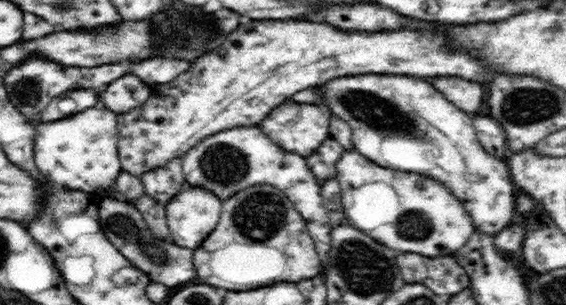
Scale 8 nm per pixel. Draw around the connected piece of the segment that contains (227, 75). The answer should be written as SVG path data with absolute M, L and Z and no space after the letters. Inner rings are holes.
M250 21L240 25L236 31L232 31L230 35L226 35L224 43L220 45L218 51L208 53L204 57L198 57L196 63L182 75L178 75L176 79L168 83L160 83L152 88L149 99L140 107L130 109L128 113L120 113L117 115L118 130L118 155L121 165L121 171L132 176L140 177L143 173L164 167L171 159L185 156L185 153L203 138L210 137L211 134L221 132L222 130L232 129L235 126L256 126L260 123L272 109L284 101L284 97L292 97L294 93L308 89L308 87L316 87L316 85L324 85L326 81L332 81L334 77L352 77L354 73L402 73L402 75L418 75L418 77L444 77L444 75L458 75L462 79L468 81L492 81L494 75L476 59L472 59L466 53L458 53L458 55L450 55L448 45L444 43L444 37L440 33L414 33L414 31L400 31L400 33L376 33L376 35L366 35L366 33L340 33L338 29L326 25L326 23L308 23L308 21Z

